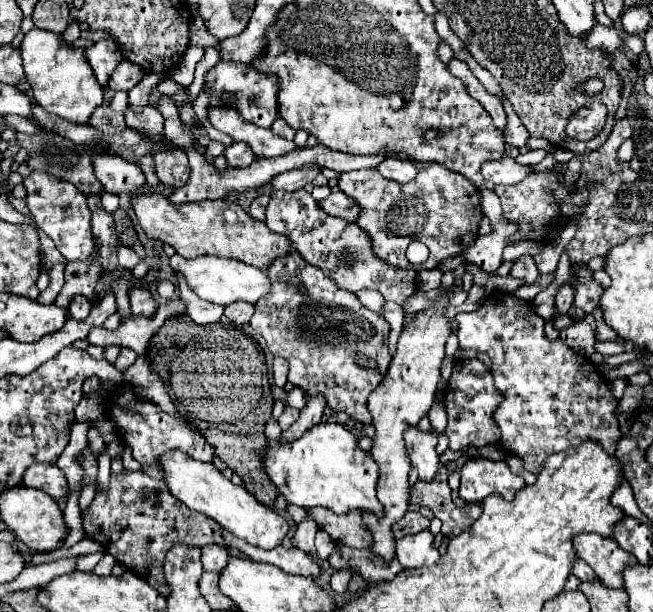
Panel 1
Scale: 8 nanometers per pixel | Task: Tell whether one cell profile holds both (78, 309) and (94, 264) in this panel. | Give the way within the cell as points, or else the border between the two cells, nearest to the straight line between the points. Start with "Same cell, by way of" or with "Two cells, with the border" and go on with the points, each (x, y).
Two cells, with the border (68, 309), (69, 304), (72, 302), (72, 299), (74, 299), (74, 297), (77, 297), (78, 295), (85, 296), (85, 298), (88, 298), (93, 303)

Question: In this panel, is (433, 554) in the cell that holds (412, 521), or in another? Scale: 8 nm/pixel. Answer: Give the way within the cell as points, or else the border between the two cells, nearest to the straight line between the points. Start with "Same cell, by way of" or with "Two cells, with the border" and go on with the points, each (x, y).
Two cells, with the border (396, 539), (401, 539), (403, 538), (403, 536), (408, 536), (429, 529)

